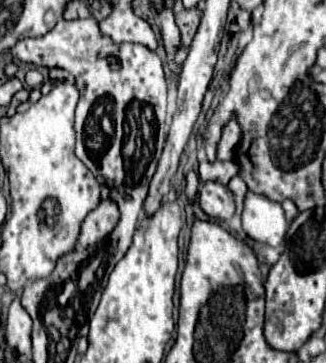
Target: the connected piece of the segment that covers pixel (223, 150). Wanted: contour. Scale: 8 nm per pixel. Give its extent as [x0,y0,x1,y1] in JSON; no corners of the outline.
[217,115,241,161]

